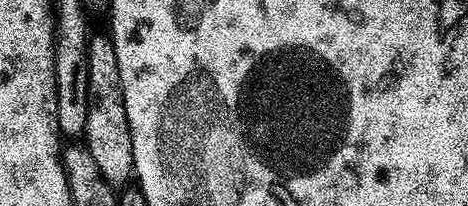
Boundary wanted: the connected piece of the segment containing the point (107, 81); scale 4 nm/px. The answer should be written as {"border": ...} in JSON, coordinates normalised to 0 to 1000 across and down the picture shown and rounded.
{"border":[[[197,160],[186,189],[186,481],[190,563],[175,665],[186,733],[216,816],[216,854],[237,903],[265,908],[288,840],[284,680],[276,641],[276,563],[267,563],[267,466],[259,427],[259,350],[250,330],[250,233],[235,160]]]}

